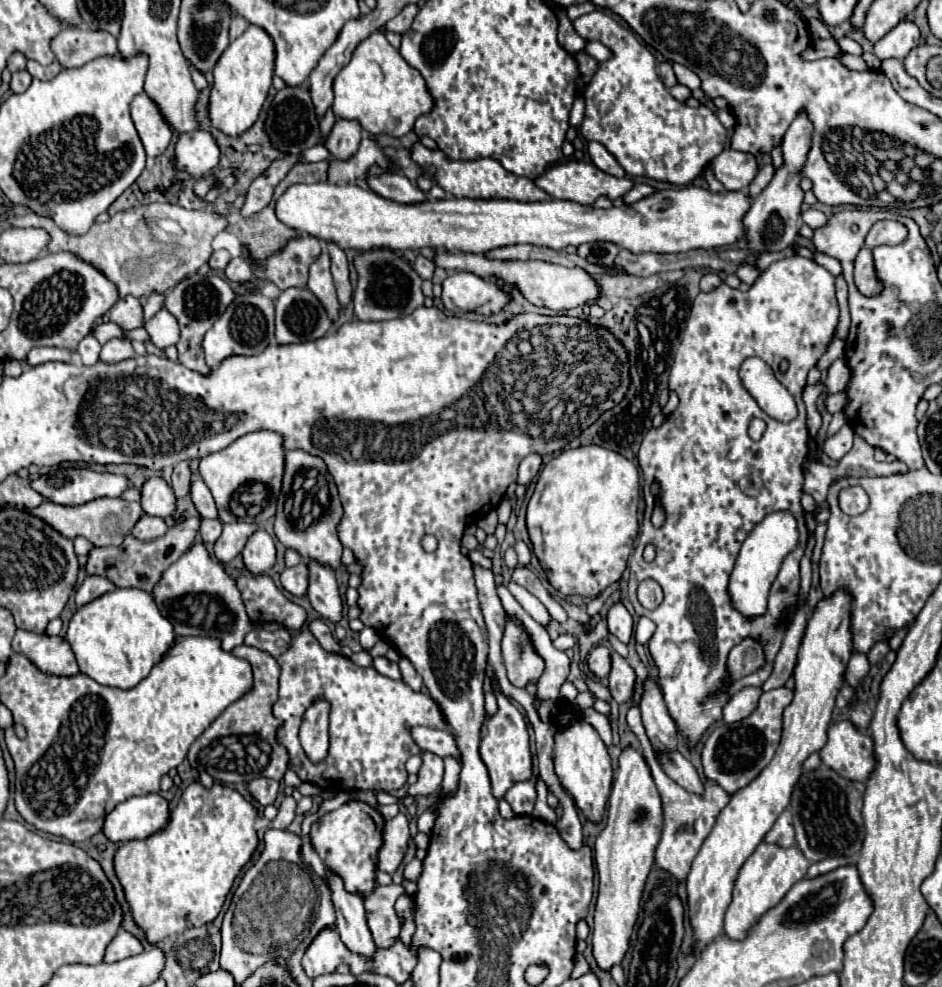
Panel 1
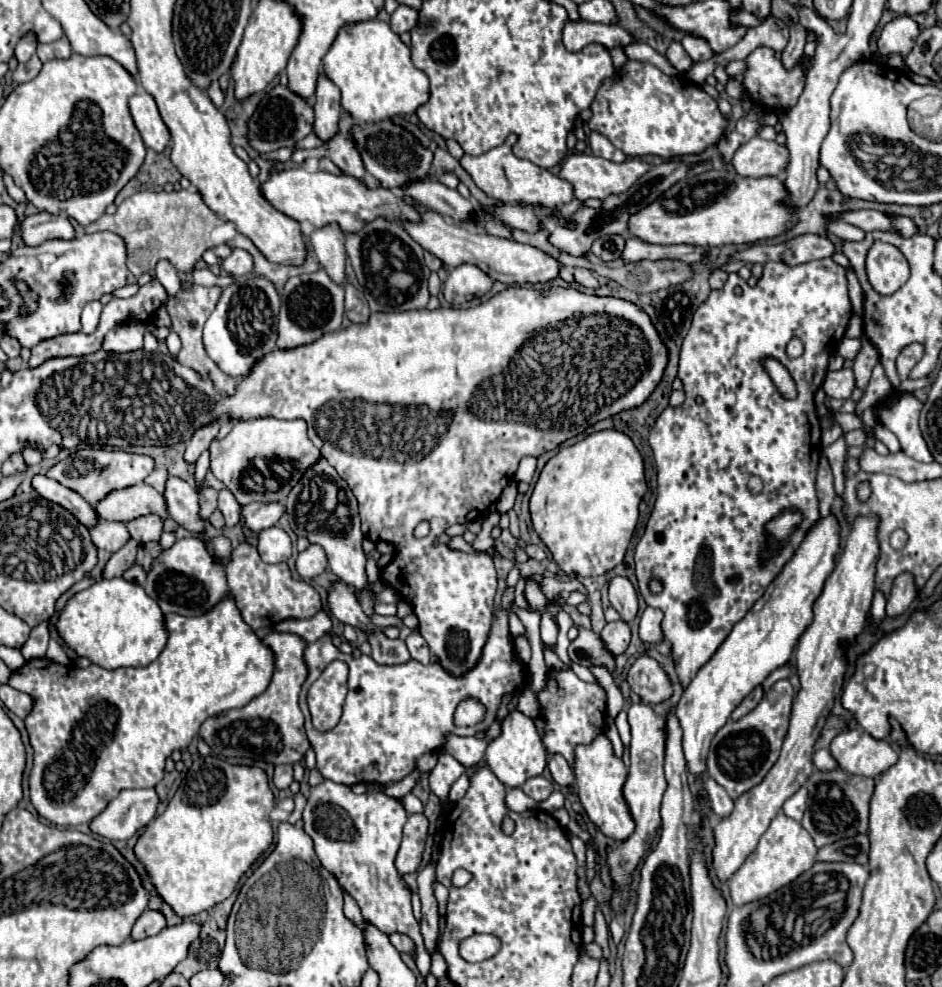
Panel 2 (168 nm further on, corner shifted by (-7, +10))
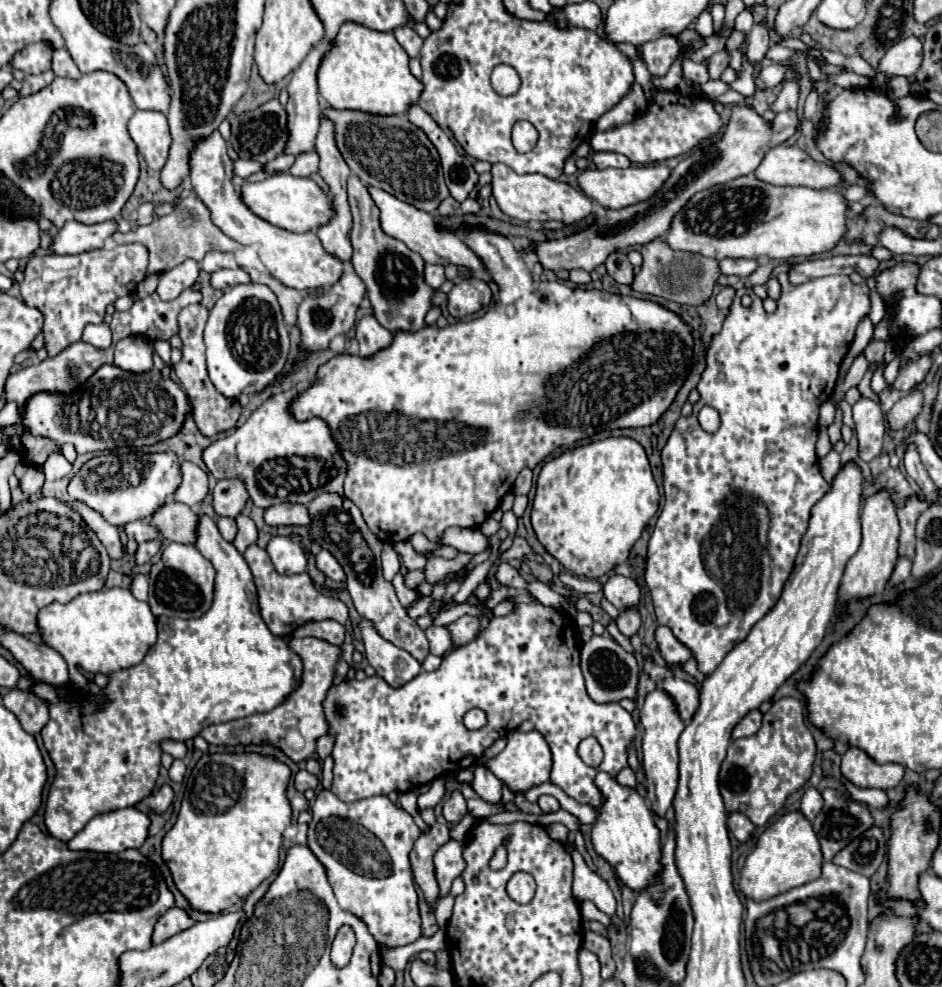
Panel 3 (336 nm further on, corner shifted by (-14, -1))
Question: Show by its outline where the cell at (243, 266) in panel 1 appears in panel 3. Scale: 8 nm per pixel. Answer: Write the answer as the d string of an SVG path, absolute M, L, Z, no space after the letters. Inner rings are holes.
M224 268L224 270L218 270L218 272L210 274L210 284L216 290L226 290L228 286L248 284L248 282L250 282L250 278L242 268L236 268L236 270L226 270Z

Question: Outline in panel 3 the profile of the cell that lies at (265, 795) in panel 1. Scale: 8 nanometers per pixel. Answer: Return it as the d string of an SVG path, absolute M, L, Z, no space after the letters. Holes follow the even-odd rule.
M300 770L300 772L296 774L296 778L294 778L294 786L296 786L298 792L306 792L308 788L316 788L318 782L320 782L318 776L314 776L314 774L306 772L306 770Z

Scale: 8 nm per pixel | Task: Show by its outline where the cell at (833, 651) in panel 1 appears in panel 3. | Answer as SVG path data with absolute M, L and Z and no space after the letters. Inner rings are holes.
M878 490L868 496L862 508L862 544L846 564L846 572L840 586L840 600L850 600L854 596L864 598L884 590L898 560L898 534L900 524L896 516L896 502L890 498L890 492Z

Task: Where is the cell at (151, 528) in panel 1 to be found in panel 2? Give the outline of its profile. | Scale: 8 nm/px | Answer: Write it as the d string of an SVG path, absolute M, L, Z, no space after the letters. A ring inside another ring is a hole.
M145 515L145 517L137 517L133 521L127 523L127 529L131 533L131 537L139 543L147 543L147 541L159 541L161 533L163 533L163 519L159 515Z

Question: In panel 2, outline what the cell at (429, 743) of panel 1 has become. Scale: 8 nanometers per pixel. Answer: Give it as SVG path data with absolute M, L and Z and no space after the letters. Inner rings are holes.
M495 721L489 729L487 729L487 737L485 739L477 739L477 737L459 737L449 733L447 741L445 741L445 751L449 755L453 755L459 763L463 763L465 767L475 767L483 761L485 755L485 747L487 743L499 735L499 723Z

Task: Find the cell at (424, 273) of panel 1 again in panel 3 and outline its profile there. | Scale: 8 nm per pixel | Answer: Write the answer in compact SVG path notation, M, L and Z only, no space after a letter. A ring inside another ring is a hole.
M426 264L424 266L424 280L430 288L438 290L442 286L442 282L446 280L444 278L444 266L442 264Z

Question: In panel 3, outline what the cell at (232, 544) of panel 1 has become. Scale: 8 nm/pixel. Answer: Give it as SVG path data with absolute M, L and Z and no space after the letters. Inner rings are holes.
M284 502L270 506L266 510L264 520L270 526L308 526L312 522L312 516L308 512L308 506Z

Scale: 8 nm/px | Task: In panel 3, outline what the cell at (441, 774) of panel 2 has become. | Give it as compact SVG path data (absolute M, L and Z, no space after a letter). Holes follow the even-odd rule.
M452 792L452 794L446 796L446 800L444 800L444 818L446 818L446 822L458 824L464 818L466 812L468 812L466 810L466 800L460 792Z

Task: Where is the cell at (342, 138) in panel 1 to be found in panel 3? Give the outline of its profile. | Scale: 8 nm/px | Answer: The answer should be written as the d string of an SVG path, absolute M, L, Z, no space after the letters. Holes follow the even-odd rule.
M350 176L348 180L348 202L354 216L354 226L350 234L354 246L352 266L356 274L366 282L368 298L374 308L374 318L392 334L400 330L416 332L424 328L424 316L430 310L430 300L434 294L434 290L424 282L424 260L400 240L388 238L380 230L376 204L368 194L366 184L362 184L356 176Z

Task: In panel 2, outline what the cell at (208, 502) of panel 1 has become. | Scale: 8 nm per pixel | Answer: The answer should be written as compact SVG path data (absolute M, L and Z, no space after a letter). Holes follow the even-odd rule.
M221 489L219 497L217 497L217 503L219 503L219 511L225 517L225 525L227 527L237 525L239 523L239 511L241 511L241 507L233 499L233 493L229 489Z

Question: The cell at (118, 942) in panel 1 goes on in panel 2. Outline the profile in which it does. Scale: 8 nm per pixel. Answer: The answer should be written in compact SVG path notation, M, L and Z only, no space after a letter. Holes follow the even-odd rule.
M143 911L143 915L135 921L135 925L131 929L131 941L153 937L161 929L165 929L165 917L157 911Z

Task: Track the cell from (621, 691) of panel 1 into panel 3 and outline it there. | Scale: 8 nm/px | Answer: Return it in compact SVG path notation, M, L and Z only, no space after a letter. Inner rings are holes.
M668 676L662 684L662 688L672 694L676 706L678 706L678 714L680 718L688 724L694 716L694 712L698 710L698 704L700 704L700 692L698 688L692 684L692 682L686 682L686 680L680 680L676 676Z

